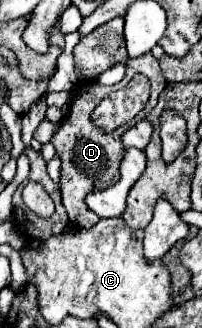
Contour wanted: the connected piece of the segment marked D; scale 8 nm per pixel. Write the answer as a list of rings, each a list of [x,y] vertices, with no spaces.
[[[146,53],[142,57],[129,59],[127,61],[127,70],[124,79],[115,85],[92,85],[88,93],[80,95],[72,107],[70,107],[70,113],[62,119],[60,123],[60,129],[54,133],[52,137],[52,145],[56,147],[56,155],[60,155],[62,159],[62,175],[60,175],[60,193],[62,193],[62,203],[68,211],[68,217],[70,217],[70,223],[72,225],[78,225],[82,229],[90,229],[92,225],[96,225],[96,221],[100,219],[94,211],[90,211],[84,203],[84,197],[92,191],[100,191],[100,189],[106,189],[110,185],[114,185],[118,179],[120,179],[120,173],[118,173],[118,165],[124,157],[124,145],[120,141],[120,135],[130,129],[132,125],[122,125],[118,127],[114,133],[102,133],[98,127],[92,125],[90,121],[90,113],[94,111],[94,107],[110,93],[124,88],[131,80],[131,78],[137,74],[142,73],[150,79],[151,91],[150,97],[146,104],[146,107],[140,111],[134,118],[133,124],[138,123],[148,115],[148,111],[156,105],[156,99],[160,95],[160,91],[166,87],[166,79],[158,67],[158,59],[152,55],[152,53]]]

